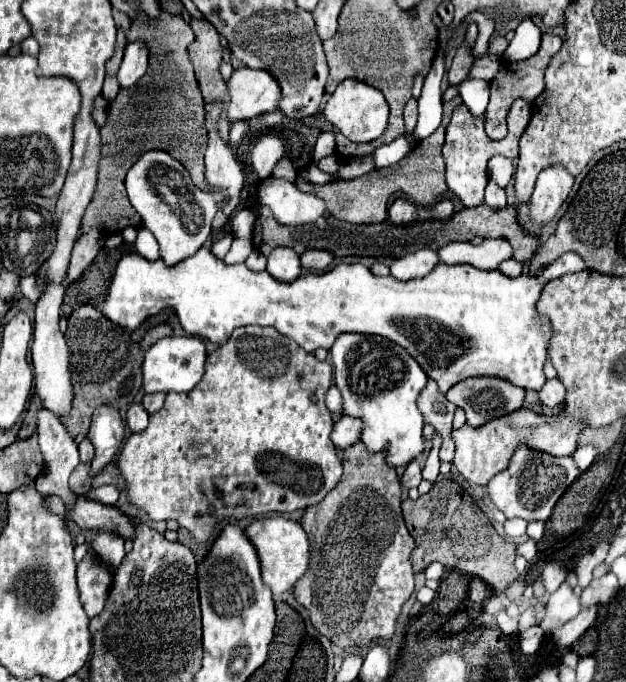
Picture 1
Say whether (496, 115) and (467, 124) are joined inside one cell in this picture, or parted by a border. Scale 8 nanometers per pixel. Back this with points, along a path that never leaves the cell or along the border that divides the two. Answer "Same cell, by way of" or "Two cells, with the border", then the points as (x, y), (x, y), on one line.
Two cells, with the border (485, 115), (486, 134), (492, 140), (503, 140), (507, 134), (507, 117), (512, 104), (519, 99), (531, 103)

